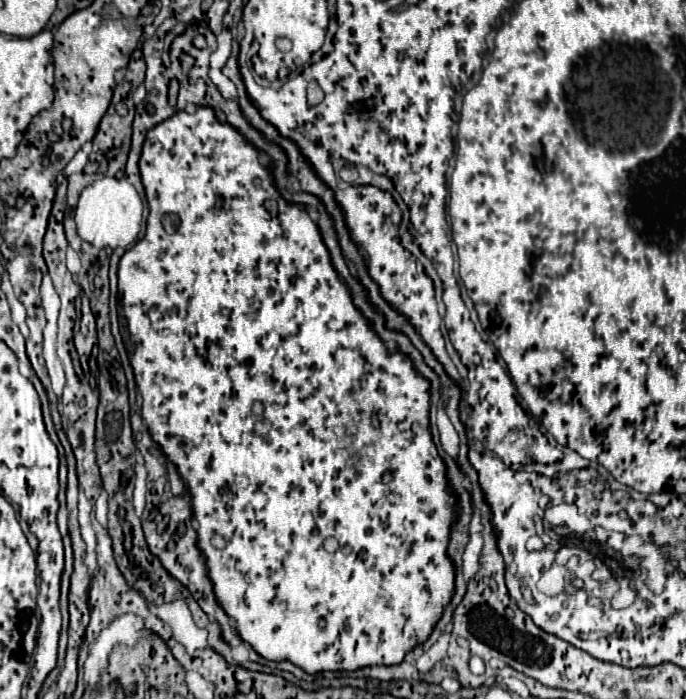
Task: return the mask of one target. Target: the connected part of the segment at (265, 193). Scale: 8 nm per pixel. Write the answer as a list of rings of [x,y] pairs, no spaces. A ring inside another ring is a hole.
[[[197,106],[193,114],[179,110],[165,122],[153,126],[145,136],[139,170],[149,202],[147,230],[145,236],[123,254],[117,272],[119,306],[131,336],[131,340],[125,340],[125,348],[127,354],[131,354],[137,392],[143,398],[141,416],[151,438],[177,466],[179,476],[189,488],[193,518],[199,524],[197,548],[205,556],[217,604],[235,622],[241,640],[249,642],[259,656],[275,662],[289,660],[307,674],[319,674],[325,670],[353,672],[365,666],[401,664],[409,650],[431,636],[445,606],[455,594],[455,564],[447,554],[447,546],[451,526],[457,520],[457,494],[449,488],[445,462],[437,454],[429,432],[431,384],[413,368],[413,360],[407,354],[387,350],[387,344],[375,334],[369,320],[353,304],[351,292],[331,264],[329,250],[317,224],[309,218],[303,204],[283,200],[275,188],[271,170],[259,162],[259,156],[261,152],[243,140],[243,134],[231,124],[219,122],[209,106]],[[257,176],[261,178],[259,188],[255,186]],[[171,214],[177,216],[179,222],[175,232],[167,234],[163,218]],[[229,394],[245,394],[245,406],[227,406]],[[373,412],[379,414],[379,428],[371,426]],[[353,416],[357,416],[357,432],[353,432]],[[263,418],[269,420],[271,428],[267,434],[255,434],[253,426]],[[385,468],[393,472],[389,484],[381,480]],[[213,536],[227,540],[223,550],[211,544]],[[329,536],[339,540],[339,550],[335,554],[329,554],[323,548],[323,540]]]

